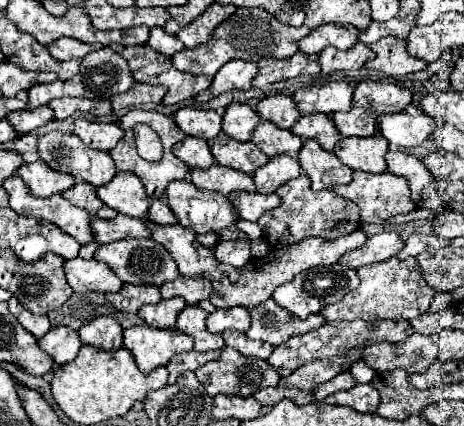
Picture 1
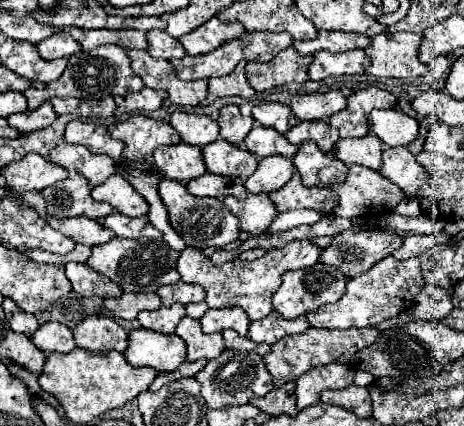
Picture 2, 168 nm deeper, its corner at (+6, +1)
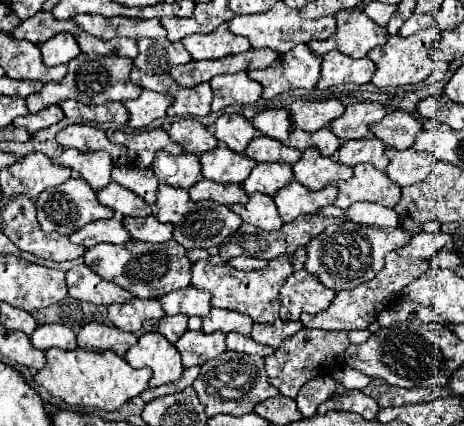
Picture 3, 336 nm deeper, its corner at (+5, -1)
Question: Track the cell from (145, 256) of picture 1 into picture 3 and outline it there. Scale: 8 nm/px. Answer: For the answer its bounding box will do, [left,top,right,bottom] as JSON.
[84,240,192,298]

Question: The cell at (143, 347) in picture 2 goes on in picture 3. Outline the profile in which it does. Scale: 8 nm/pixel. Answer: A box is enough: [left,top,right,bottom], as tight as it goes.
[124,332,182,386]

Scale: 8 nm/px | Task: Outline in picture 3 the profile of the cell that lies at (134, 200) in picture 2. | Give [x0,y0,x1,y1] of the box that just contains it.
[96,182,152,216]

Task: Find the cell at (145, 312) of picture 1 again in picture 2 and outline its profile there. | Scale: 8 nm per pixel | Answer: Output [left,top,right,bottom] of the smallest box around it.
[137,304,185,334]

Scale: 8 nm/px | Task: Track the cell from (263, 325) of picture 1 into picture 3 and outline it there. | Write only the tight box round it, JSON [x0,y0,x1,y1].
[250,318,302,348]

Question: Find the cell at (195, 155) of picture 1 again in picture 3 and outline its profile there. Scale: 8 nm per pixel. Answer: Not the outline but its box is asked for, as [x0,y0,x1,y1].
[152,152,202,190]

